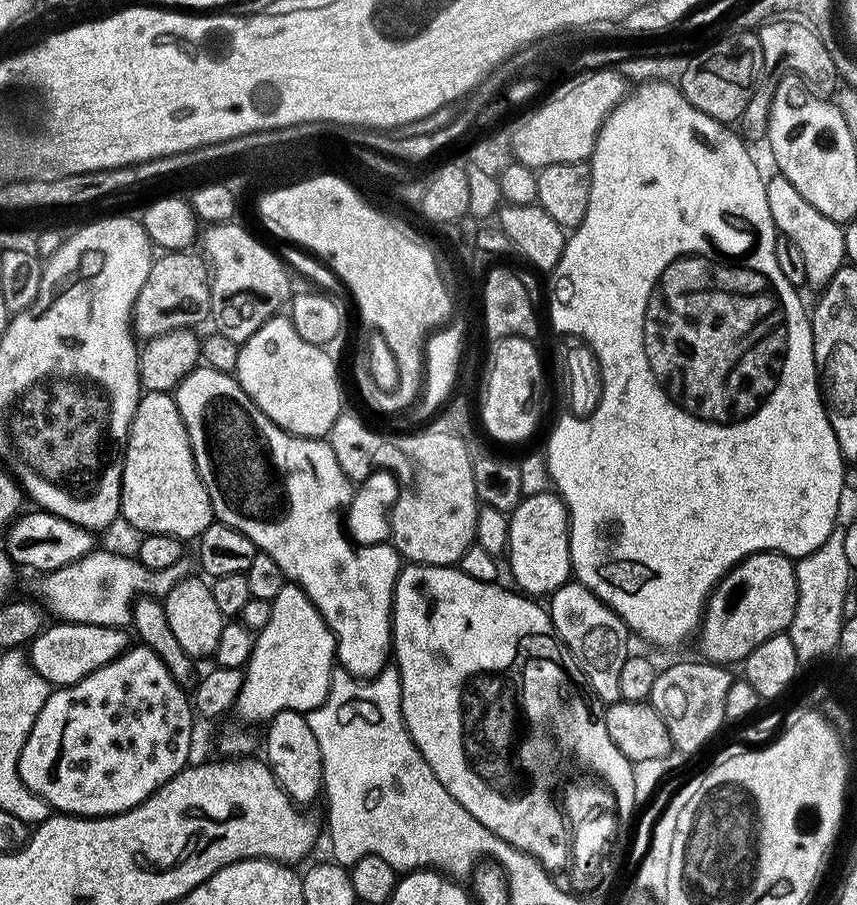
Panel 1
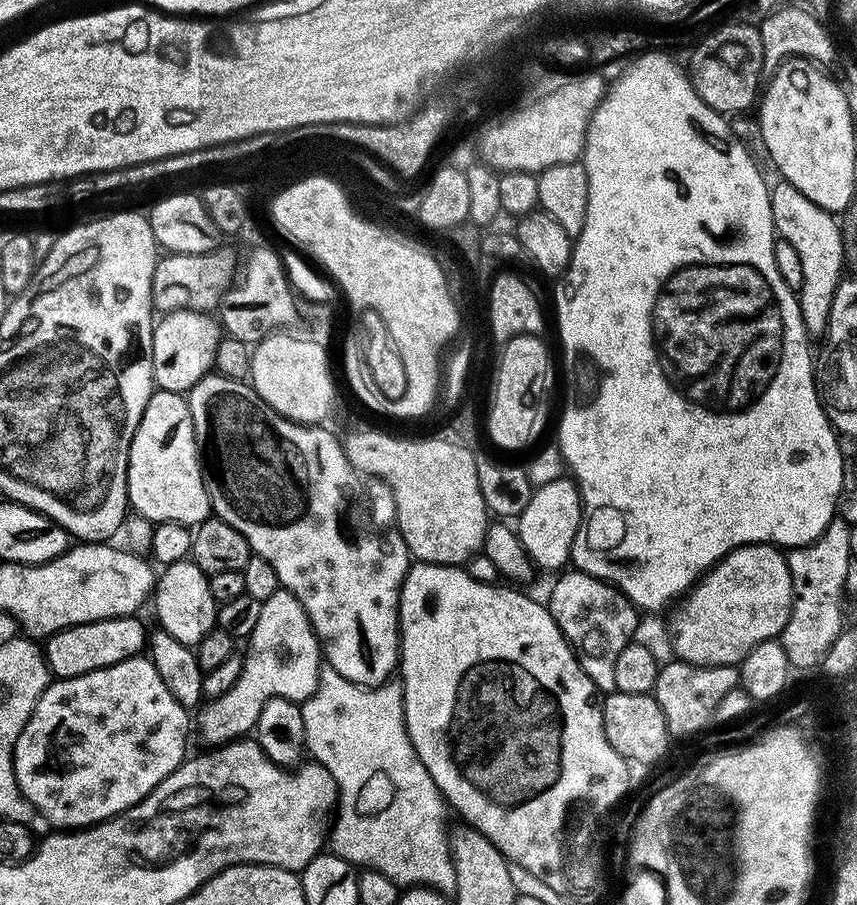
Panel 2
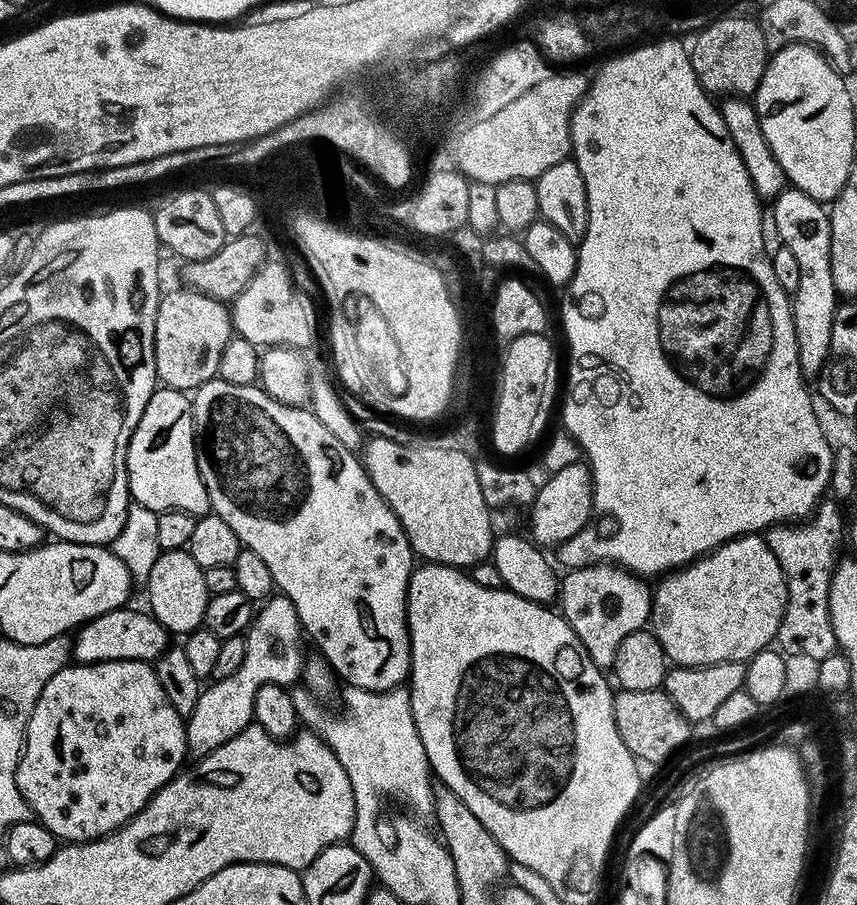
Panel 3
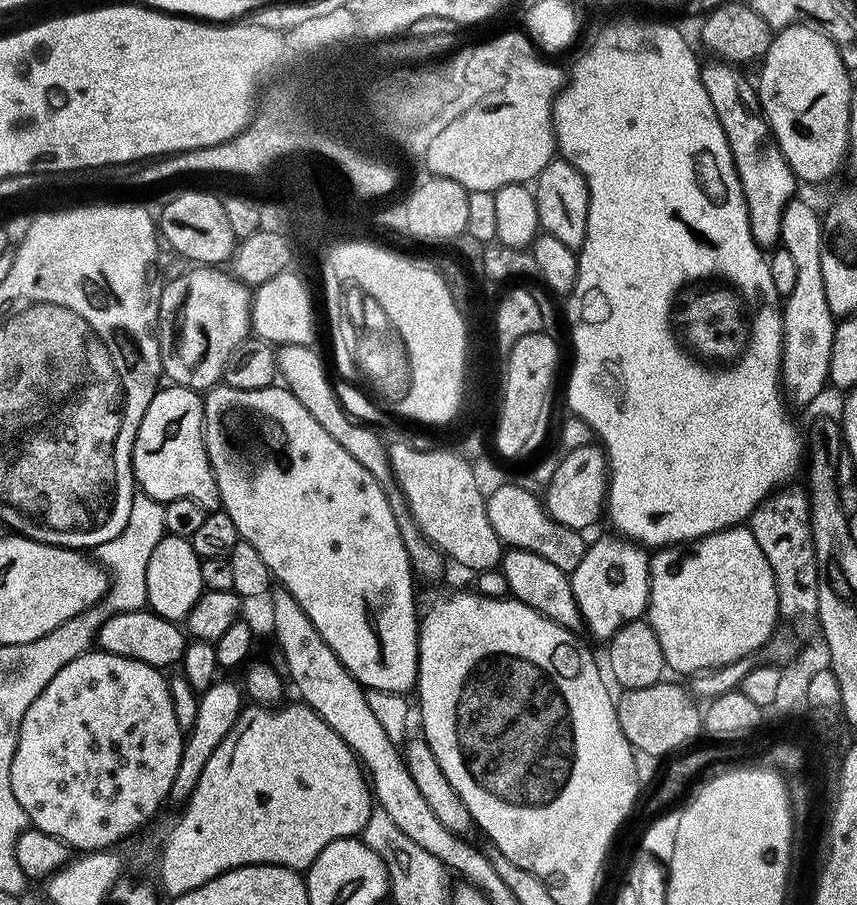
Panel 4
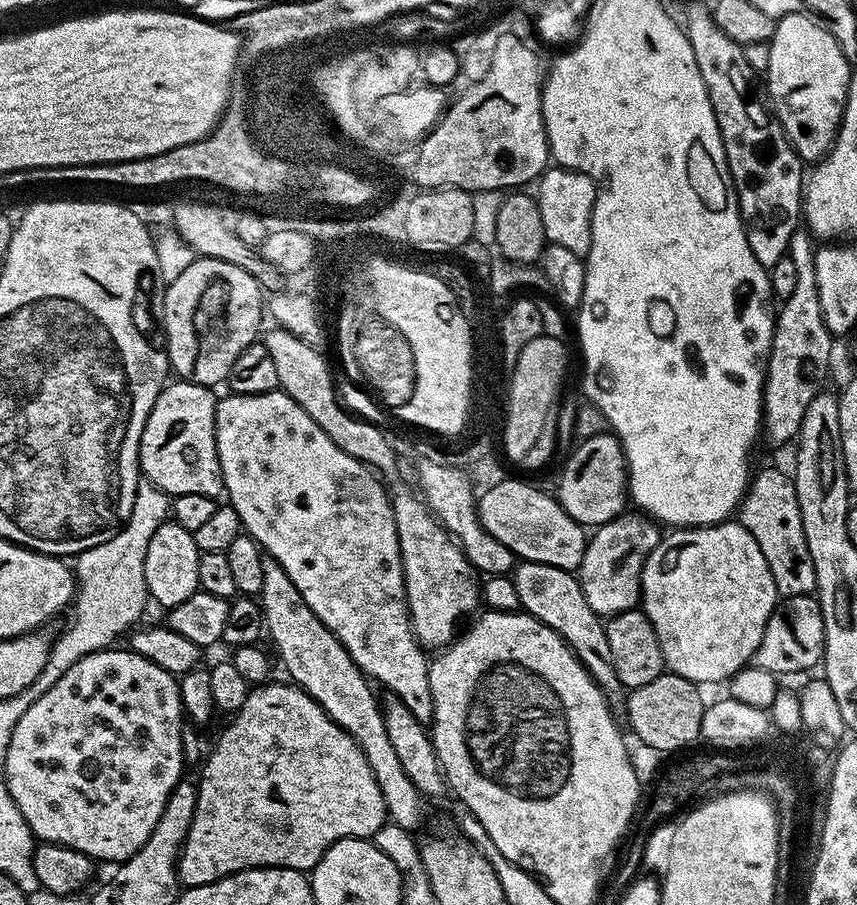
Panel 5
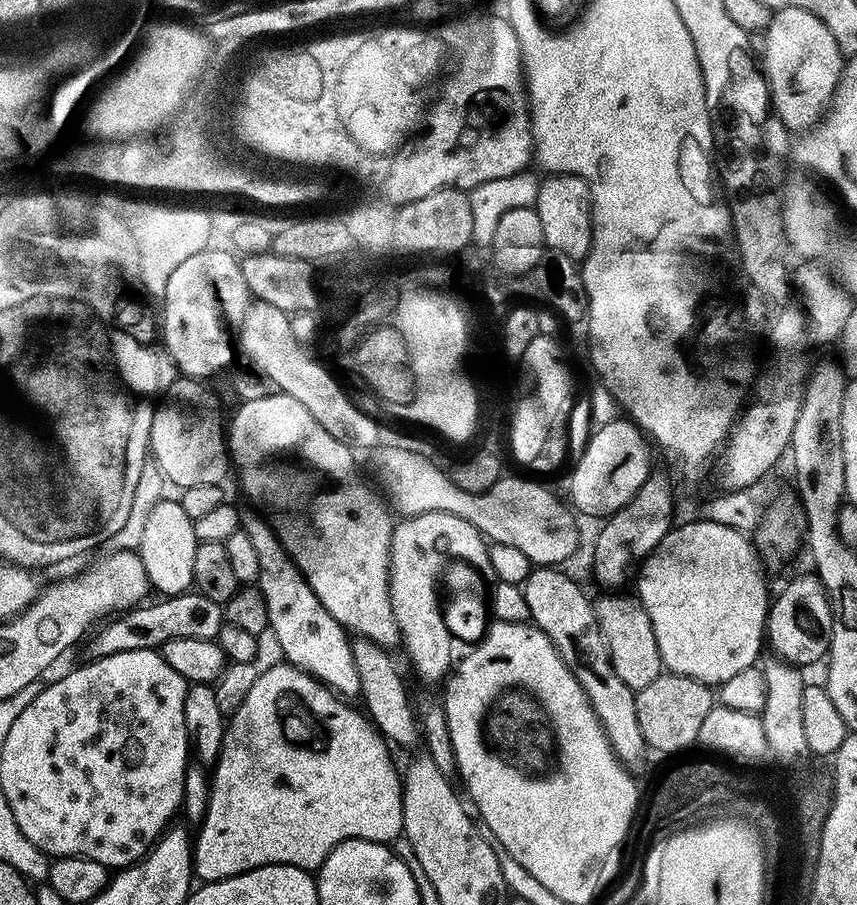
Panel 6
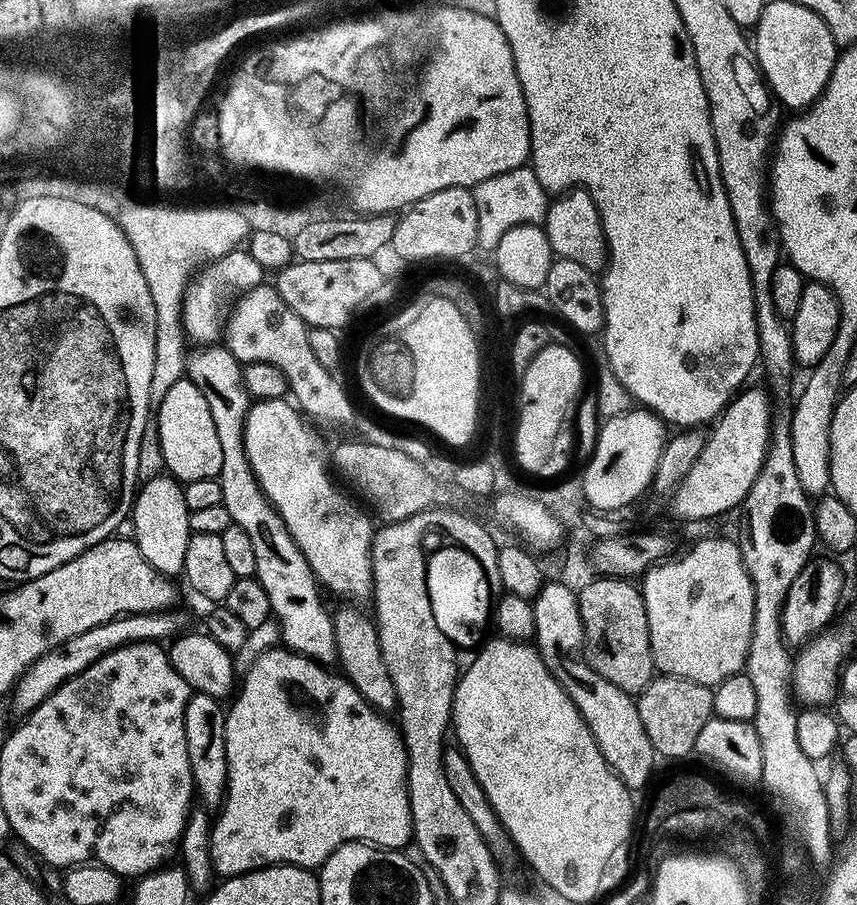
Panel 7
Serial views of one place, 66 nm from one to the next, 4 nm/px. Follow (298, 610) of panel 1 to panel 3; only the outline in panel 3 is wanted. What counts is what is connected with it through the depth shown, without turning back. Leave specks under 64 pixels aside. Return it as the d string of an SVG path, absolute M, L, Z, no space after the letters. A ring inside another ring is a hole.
M273 594L259 605L253 615L248 631L244 636L246 658L242 658L242 666L230 674L230 678L213 679L212 684L203 689L198 698L194 712L190 714L184 726L187 755L192 758L208 756L218 746L230 742L244 727L253 723L254 694L263 684L282 684L292 686L292 683L301 679L306 651L300 645L302 629L298 610L290 598L282 594Z

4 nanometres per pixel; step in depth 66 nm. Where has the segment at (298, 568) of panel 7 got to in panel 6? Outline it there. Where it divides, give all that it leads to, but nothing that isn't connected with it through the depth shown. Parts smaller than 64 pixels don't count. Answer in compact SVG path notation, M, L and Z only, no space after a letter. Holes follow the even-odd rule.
M245 515L242 531L248 535L258 554L258 587L264 595L268 628L274 632L279 645L282 646L283 659L306 675L319 680L326 688L340 694L344 694L344 691L355 693L360 684L352 657L349 633L345 632L339 622L318 602L267 519L259 520L256 516Z

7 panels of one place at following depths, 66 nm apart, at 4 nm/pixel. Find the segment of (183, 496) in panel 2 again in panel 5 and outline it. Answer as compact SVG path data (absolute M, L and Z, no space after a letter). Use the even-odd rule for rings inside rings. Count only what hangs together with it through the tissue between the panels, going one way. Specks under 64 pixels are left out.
M177 379L158 394L140 435L140 470L143 479L158 486L169 497L178 494L206 494L216 498L224 492L224 479L216 453L216 402L213 389L189 380Z

